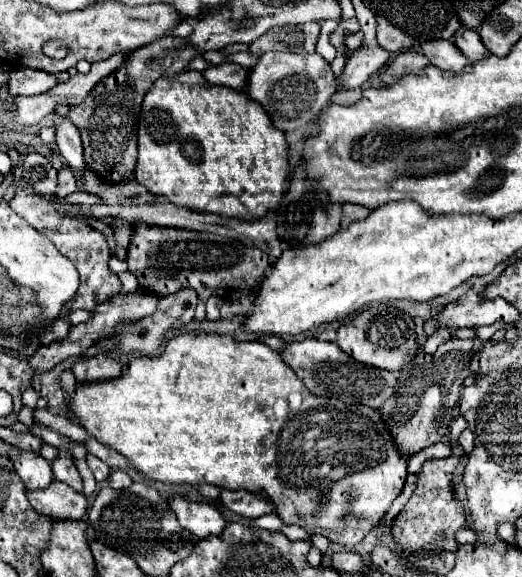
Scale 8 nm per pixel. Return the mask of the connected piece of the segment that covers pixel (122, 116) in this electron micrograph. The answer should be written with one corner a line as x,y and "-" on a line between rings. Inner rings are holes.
161,38
137,52
131,52
119,70
105,76
85,98
85,104
69,106
69,120
79,128
85,148
87,168
109,182
129,180
137,164
137,116
143,96
161,76
173,76
189,66
201,52
185,38

